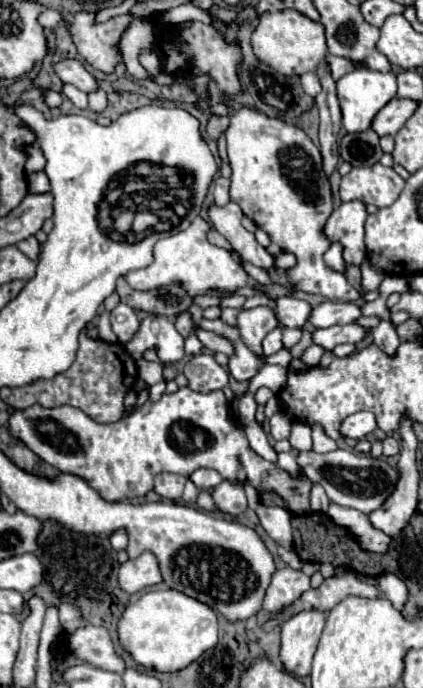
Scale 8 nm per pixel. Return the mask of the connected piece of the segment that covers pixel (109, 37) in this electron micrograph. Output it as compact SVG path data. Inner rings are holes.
M76 14L72 26L72 38L80 56L94 68L110 74L114 72L120 52L116 44L130 24L130 16L116 16L104 24L94 24L94 14Z

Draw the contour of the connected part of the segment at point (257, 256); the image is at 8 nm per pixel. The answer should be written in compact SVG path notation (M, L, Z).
M230 202L224 208L212 206L208 216L210 216L212 226L232 244L232 248L242 256L242 260L246 260L246 262L250 262L254 266L260 266L264 270L274 268L276 256L270 254L264 246L260 246L258 240L254 238L254 234L248 232L240 224L242 210L240 210L240 206L236 202Z

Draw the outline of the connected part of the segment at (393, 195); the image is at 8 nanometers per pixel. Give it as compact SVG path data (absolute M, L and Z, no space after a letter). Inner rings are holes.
M380 162L366 168L352 168L350 174L342 176L340 198L342 202L360 200L364 204L374 204L378 208L396 202L404 188L404 180Z

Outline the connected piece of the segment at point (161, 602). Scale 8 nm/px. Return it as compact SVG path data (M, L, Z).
M150 590L138 602L130 604L120 622L118 622L118 638L120 644L130 652L130 656L142 664L144 668L154 668L158 672L176 672L186 668L192 660L200 658L206 650L216 646L218 642L218 616L204 602L196 602L196 598L186 596L178 590Z

